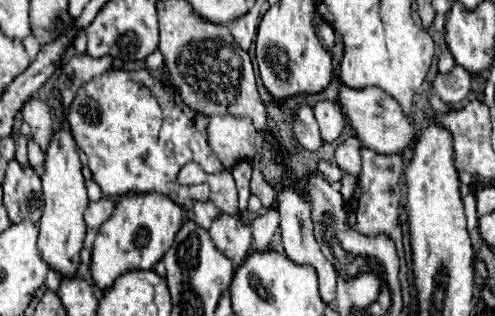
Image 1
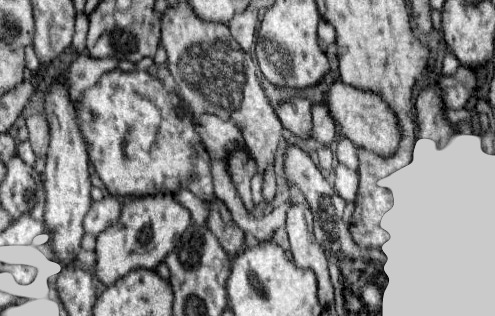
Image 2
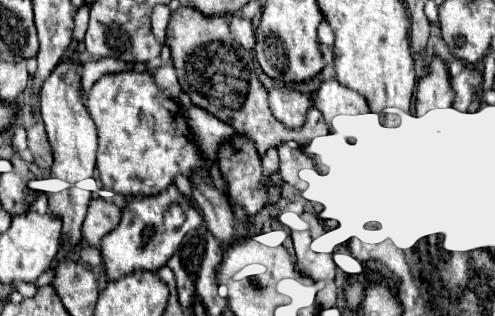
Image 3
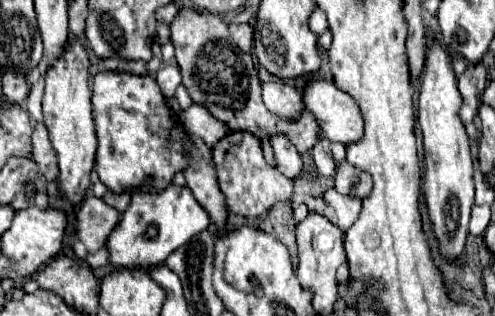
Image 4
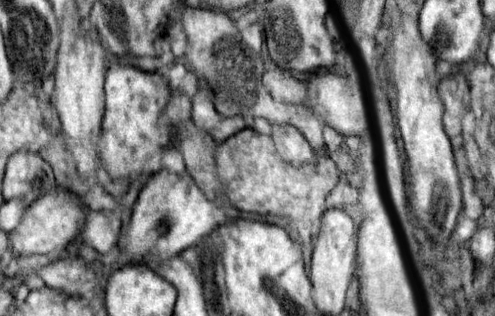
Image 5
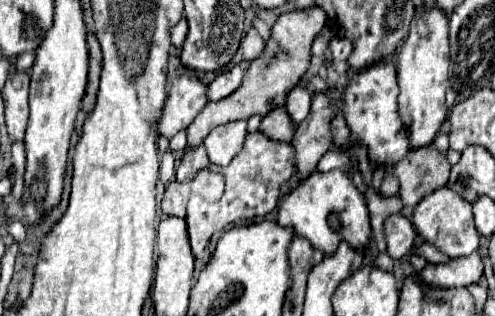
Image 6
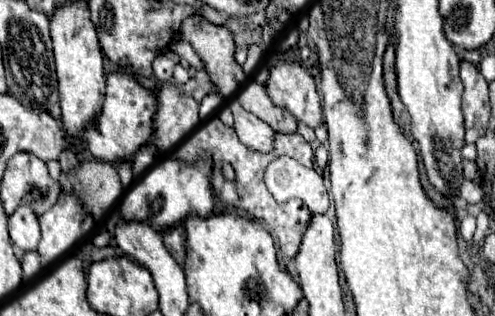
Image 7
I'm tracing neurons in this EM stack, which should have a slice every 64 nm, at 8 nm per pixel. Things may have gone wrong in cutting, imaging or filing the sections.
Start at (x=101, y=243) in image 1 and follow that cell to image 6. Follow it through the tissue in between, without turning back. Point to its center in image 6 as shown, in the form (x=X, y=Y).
(x=325, y=209)

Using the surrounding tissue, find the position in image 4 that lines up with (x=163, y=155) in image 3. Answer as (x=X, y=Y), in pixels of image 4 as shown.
(x=163, y=155)

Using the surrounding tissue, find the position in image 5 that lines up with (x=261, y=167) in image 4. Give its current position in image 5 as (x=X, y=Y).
(x=273, y=164)

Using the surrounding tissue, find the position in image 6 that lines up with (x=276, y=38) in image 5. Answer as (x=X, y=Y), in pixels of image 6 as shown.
(x=230, y=41)

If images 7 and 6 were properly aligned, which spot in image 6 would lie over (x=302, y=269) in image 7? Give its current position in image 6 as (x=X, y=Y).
(x=186, y=275)

